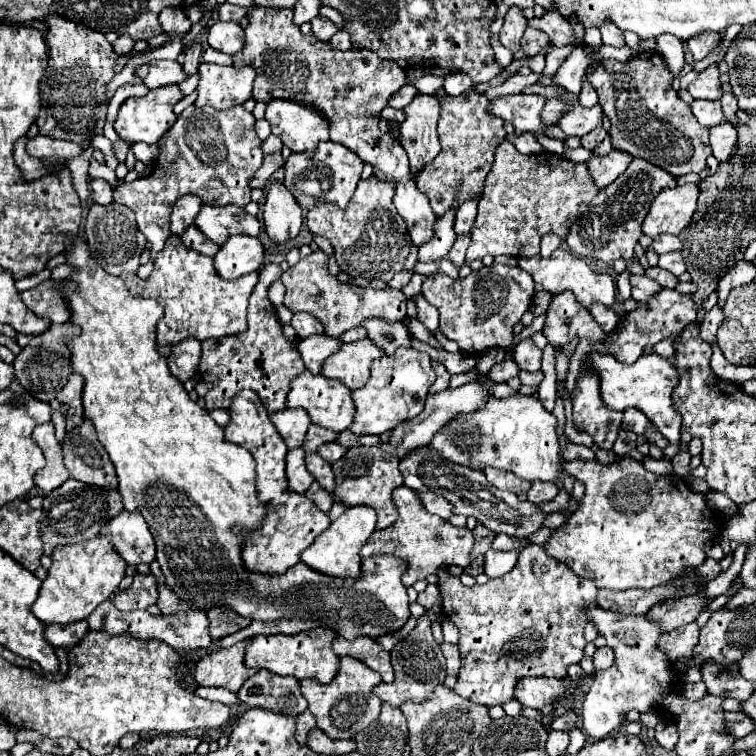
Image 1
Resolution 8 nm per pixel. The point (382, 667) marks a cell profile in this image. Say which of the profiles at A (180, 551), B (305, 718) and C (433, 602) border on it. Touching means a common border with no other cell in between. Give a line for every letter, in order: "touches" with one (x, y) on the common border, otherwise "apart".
A: touches (356, 637)
B: apart
C: apart

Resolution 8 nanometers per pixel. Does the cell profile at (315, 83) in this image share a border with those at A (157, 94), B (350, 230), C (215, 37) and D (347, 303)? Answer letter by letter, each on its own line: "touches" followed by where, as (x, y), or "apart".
A: apart
B: touches (394, 205)
C: touches (244, 43)
D: apart

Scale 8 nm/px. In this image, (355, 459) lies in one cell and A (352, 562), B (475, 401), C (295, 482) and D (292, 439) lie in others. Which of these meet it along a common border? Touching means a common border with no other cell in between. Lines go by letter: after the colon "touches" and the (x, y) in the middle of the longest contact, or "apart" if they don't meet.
A: touches (370, 508)
B: touches (395, 450)
C: apart
D: apart

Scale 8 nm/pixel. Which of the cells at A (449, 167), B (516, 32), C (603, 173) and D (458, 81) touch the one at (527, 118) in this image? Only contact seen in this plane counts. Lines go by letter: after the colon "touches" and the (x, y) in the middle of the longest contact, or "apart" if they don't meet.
A: touches (494, 114)
B: apart
C: apart
D: apart

